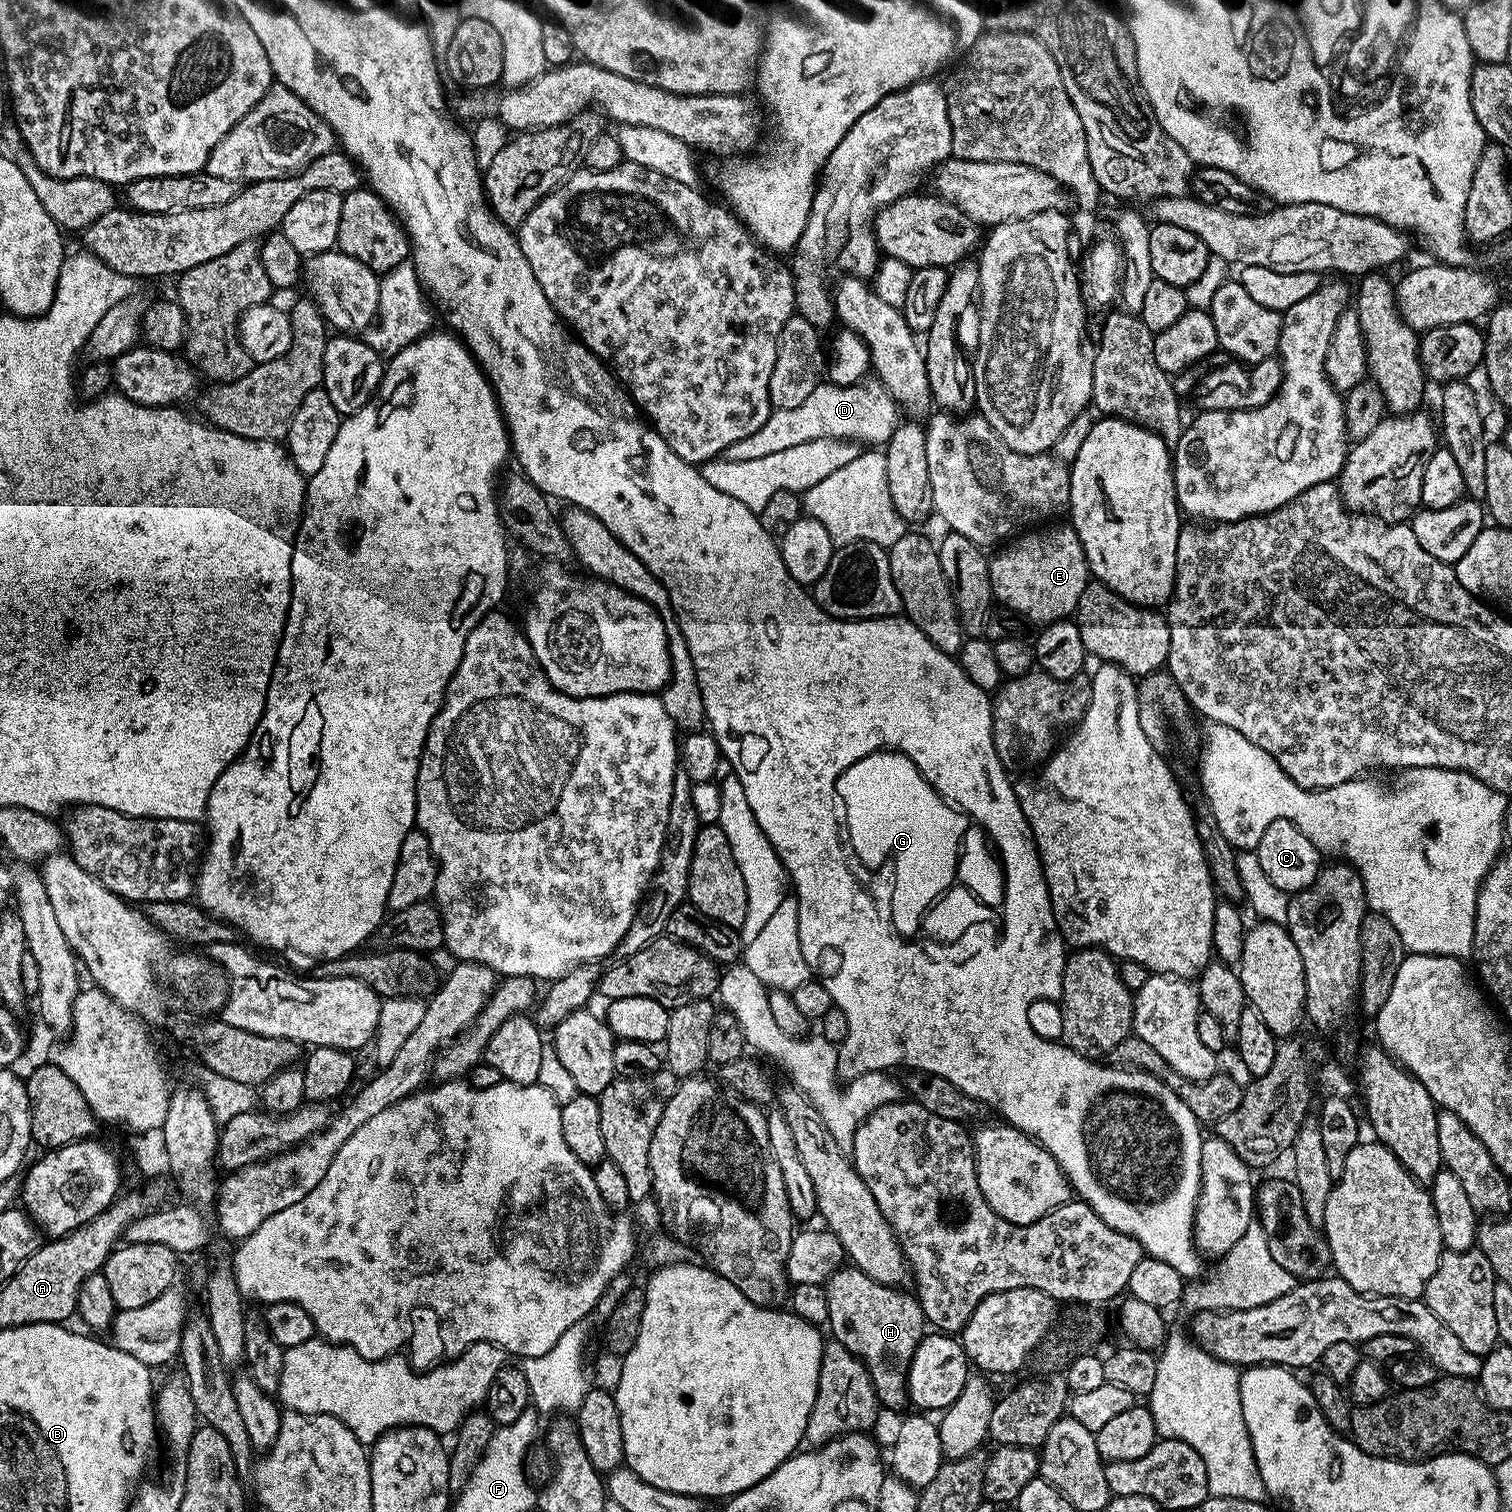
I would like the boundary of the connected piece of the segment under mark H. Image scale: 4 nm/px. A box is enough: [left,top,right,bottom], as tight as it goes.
[824,1266,926,1409]

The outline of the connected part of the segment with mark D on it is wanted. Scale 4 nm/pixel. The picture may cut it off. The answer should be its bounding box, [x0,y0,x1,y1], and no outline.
[723,378,898,462]

